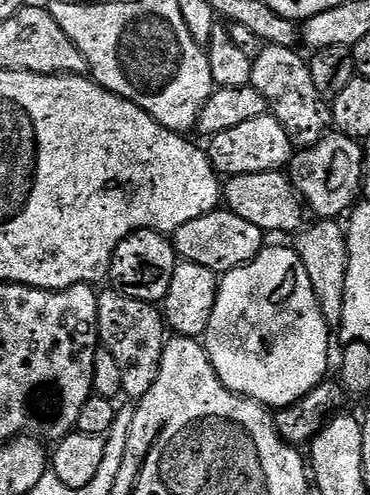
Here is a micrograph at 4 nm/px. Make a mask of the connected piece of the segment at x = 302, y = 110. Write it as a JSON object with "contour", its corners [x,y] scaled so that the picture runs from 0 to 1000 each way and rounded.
{"contour":[[[722,89],[703,101],[703,109],[686,119],[681,133],[681,158],[676,176],[703,182],[719,200],[719,216],[727,232],[741,234],[768,255],[778,279],[795,289],[797,301],[841,299],[854,287],[865,287],[895,265],[897,259],[897,218],[884,204],[873,202],[865,182],[843,166],[838,131],[830,115],[814,113],[814,103],[743,89]]]}

